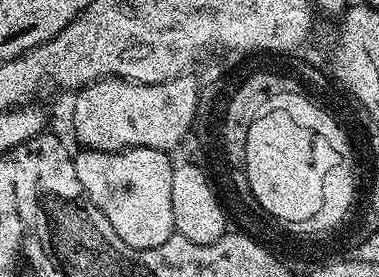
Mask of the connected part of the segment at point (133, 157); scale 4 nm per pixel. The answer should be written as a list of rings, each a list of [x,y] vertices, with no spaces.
[[[82,148],[74,156],[75,175],[83,187],[88,204],[107,215],[107,223],[115,227],[115,235],[136,249],[159,247],[168,237],[174,236],[173,216],[171,215],[171,175],[174,162],[164,149],[121,149],[118,153],[108,153],[98,149]]]

